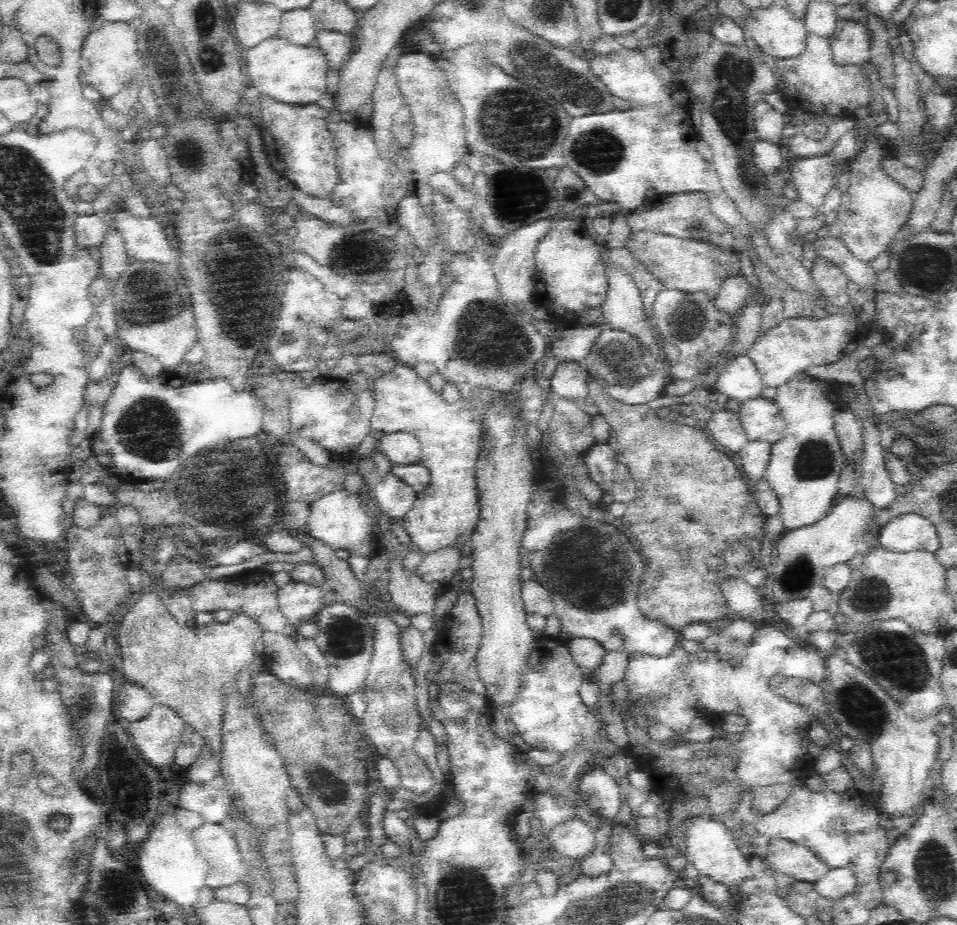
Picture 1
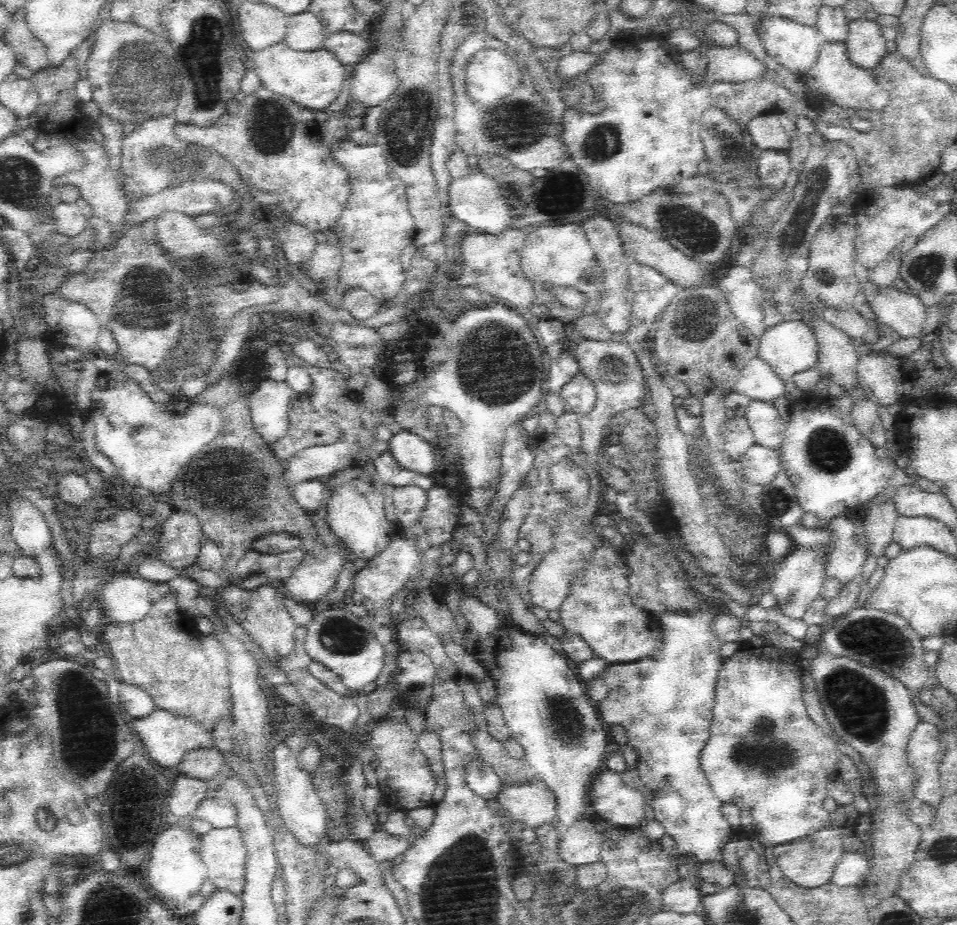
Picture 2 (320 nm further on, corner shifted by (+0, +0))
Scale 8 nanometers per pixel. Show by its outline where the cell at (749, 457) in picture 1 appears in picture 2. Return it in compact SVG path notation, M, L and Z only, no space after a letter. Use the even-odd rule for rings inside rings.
M758 445L752 446L742 458L739 458L743 476L750 483L768 486L781 469L779 456L779 450Z

